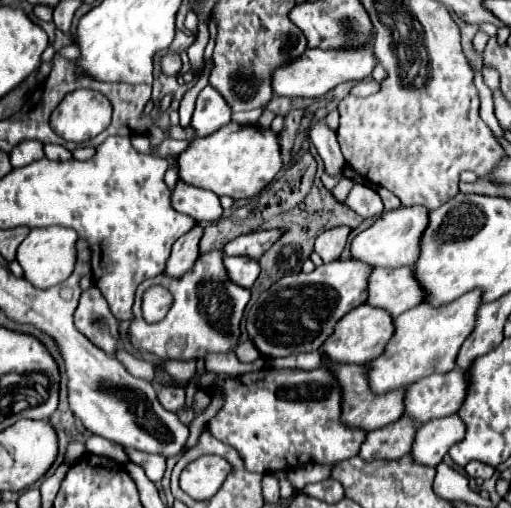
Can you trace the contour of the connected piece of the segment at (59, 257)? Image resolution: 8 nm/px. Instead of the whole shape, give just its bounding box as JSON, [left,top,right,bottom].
[17,225,77,289]

